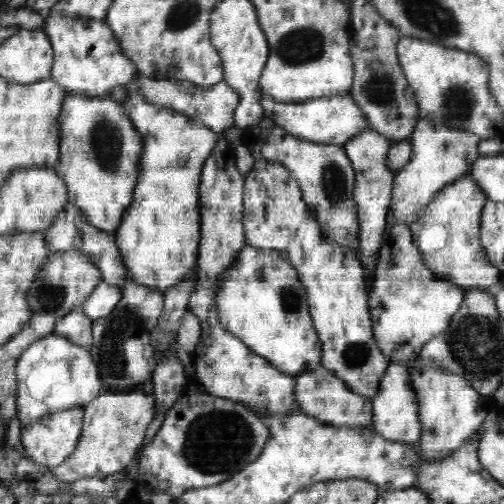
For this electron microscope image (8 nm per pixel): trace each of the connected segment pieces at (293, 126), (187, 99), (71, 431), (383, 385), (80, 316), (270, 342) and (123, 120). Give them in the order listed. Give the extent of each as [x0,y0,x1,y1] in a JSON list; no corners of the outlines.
[[261,94,370,145],[135,74,240,134],[22,406,83,468],[373,362,423,446],[54,306,93,350],[220,245,322,375],[53,93,144,233]]

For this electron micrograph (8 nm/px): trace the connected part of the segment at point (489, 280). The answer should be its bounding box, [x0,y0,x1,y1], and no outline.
[411,172,502,291]

